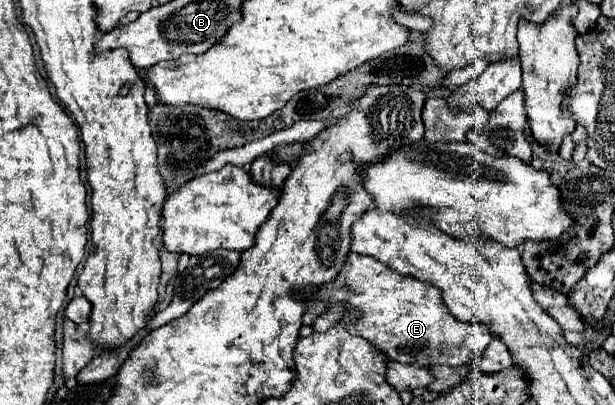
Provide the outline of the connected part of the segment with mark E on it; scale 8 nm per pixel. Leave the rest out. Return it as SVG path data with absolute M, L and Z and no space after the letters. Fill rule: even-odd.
M348 253L344 271L336 281L312 291L312 297L328 297L326 307L334 301L344 301L350 309L360 311L362 319L350 325L350 333L374 343L388 359L414 367L472 365L494 339L488 325L458 321L444 305L438 287L400 275L370 255Z

